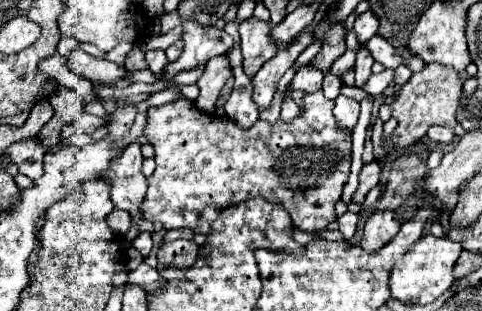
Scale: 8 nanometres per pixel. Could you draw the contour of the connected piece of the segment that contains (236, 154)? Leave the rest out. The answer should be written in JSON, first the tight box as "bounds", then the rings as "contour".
{"bounds":[141,90,351,234],"contour":[[[323,90],[305,92],[303,106],[295,120],[285,122],[279,118],[271,124],[259,118],[247,130],[237,126],[229,116],[195,110],[193,102],[183,98],[159,108],[149,108],[145,136],[155,148],[157,168],[147,180],[149,188],[141,210],[145,220],[161,222],[167,230],[189,228],[195,234],[209,234],[211,224],[223,208],[253,196],[263,196],[269,202],[283,204],[297,228],[305,232],[321,230],[335,220],[335,204],[341,198],[341,190],[347,184],[351,168],[351,130],[337,126],[333,100],[325,98]]]}

